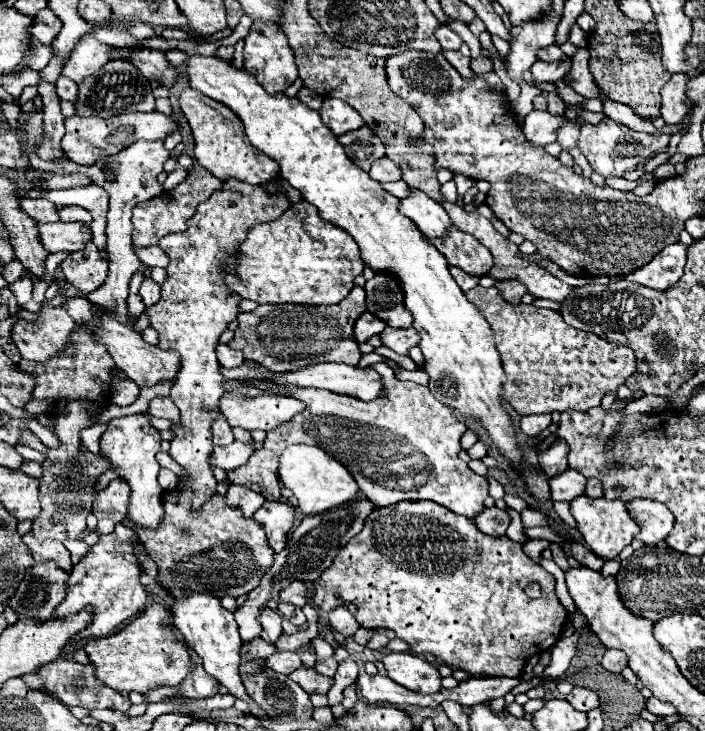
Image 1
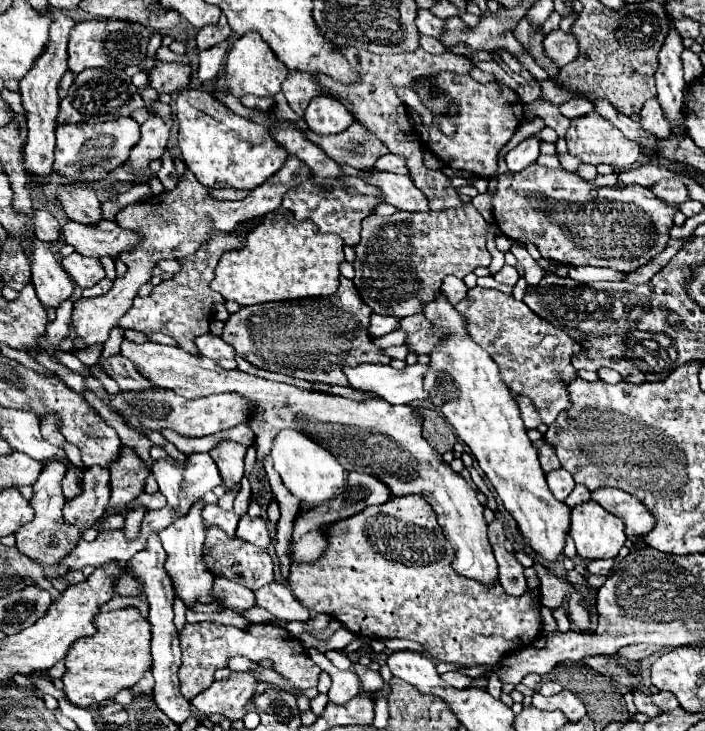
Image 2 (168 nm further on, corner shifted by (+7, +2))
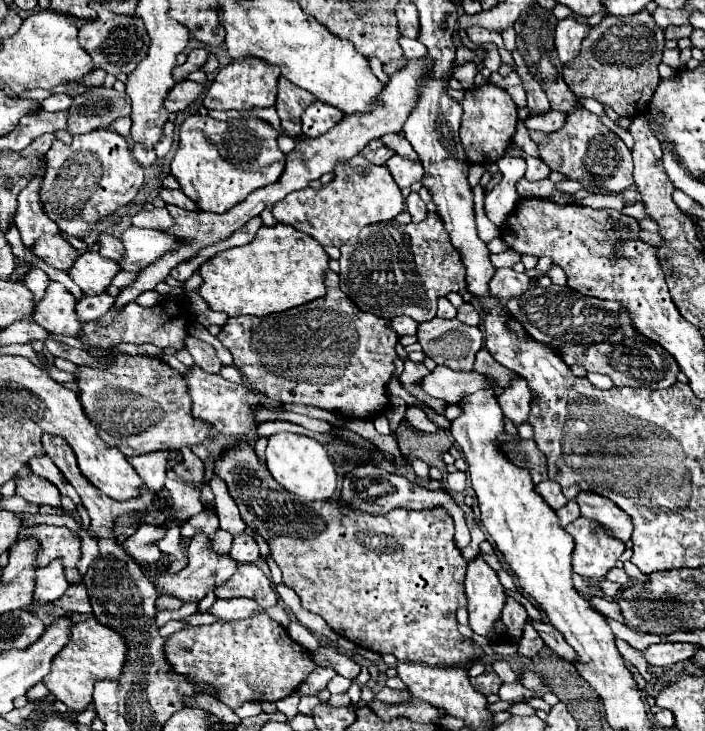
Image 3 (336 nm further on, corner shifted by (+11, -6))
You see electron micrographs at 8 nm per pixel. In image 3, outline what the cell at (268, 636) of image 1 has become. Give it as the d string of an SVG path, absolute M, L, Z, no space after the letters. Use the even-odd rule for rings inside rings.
M195 532L195 536L189 540L187 548L187 566L177 572L177 574L161 574L157 578L157 586L161 588L161 594L177 596L185 602L201 602L209 590L217 590L221 584L225 584L235 572L237 572L237 562L229 554L219 554L215 552L209 536L205 532Z

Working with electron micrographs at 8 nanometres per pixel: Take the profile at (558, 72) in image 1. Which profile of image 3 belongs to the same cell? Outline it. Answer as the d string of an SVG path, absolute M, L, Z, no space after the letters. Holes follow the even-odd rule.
M573 18L559 20L555 26L555 50L563 64L577 58L581 40L585 38L585 32L589 30L587 24L579 24Z

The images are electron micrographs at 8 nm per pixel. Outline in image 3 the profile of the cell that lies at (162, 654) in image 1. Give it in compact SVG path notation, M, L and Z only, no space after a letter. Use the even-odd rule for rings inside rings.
M89 618L85 622L77 622L71 628L71 640L69 644L63 648L63 652L59 652L53 660L53 670L49 672L49 676L45 676L45 684L49 688L49 692L61 700L71 712L79 714L85 708L89 708L89 704L93 702L93 686L99 680L119 680L121 676L121 668L127 662L127 642L123 636L119 636L119 632L115 632L113 628L107 628L103 624L99 624L95 618Z

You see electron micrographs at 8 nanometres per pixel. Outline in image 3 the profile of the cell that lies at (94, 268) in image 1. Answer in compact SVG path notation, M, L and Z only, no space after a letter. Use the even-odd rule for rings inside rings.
M91 250L73 262L69 278L83 290L85 296L93 296L105 292L117 272L119 268L113 260L105 260L103 256Z

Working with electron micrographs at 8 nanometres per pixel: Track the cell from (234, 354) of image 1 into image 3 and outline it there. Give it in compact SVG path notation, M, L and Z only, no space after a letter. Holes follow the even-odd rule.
M191 336L191 340L185 340L185 342L187 342L185 348L189 350L189 354L193 356L197 366L201 366L205 372L215 372L215 374L221 370L221 362L219 362L219 358L215 354L215 348L211 344L201 342L193 336Z

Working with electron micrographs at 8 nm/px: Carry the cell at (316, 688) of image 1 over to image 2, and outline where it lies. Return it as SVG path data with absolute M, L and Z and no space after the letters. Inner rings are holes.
M217 622L185 624L185 628L179 632L179 640L181 640L181 652L183 652L179 682L181 682L181 694L187 700L193 700L193 696L207 690L215 680L213 678L215 670L227 668L229 658L233 656L245 656L255 664L261 664L263 660L273 662L273 670L285 680L289 680L297 690L307 690L317 686L317 680L321 674L321 668L309 658L301 640L275 624L249 624L249 628L243 628L243 630L237 626L223 626Z

